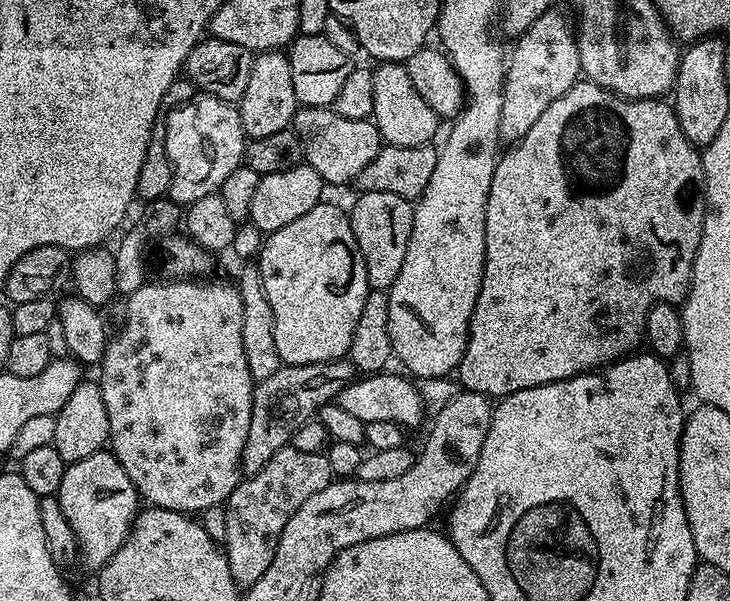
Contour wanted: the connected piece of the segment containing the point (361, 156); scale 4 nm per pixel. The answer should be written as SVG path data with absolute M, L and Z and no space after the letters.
M297 107L290 128L296 132L301 142L303 163L308 164L323 178L325 185L348 184L355 181L380 153L382 141L380 132L371 119L355 120L342 118L332 109Z

